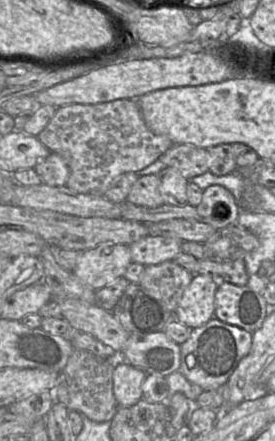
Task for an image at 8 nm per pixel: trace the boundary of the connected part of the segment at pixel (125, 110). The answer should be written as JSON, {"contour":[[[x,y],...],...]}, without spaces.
{"contour":[[[133,99],[58,107],[37,138],[65,160],[69,167],[66,183],[69,189],[97,196],[103,196],[118,175],[146,168],[174,145],[168,137],[149,130],[137,100]]]}

